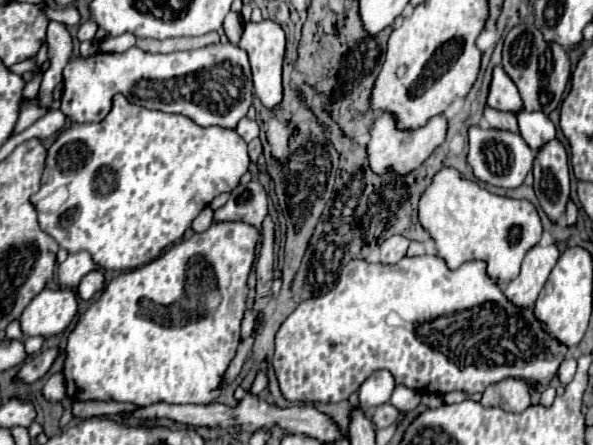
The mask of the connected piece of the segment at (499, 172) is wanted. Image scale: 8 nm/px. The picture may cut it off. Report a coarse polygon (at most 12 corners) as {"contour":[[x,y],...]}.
{"contour":[[470,128],[474,176],[518,188],[534,152],[520,134]]}

